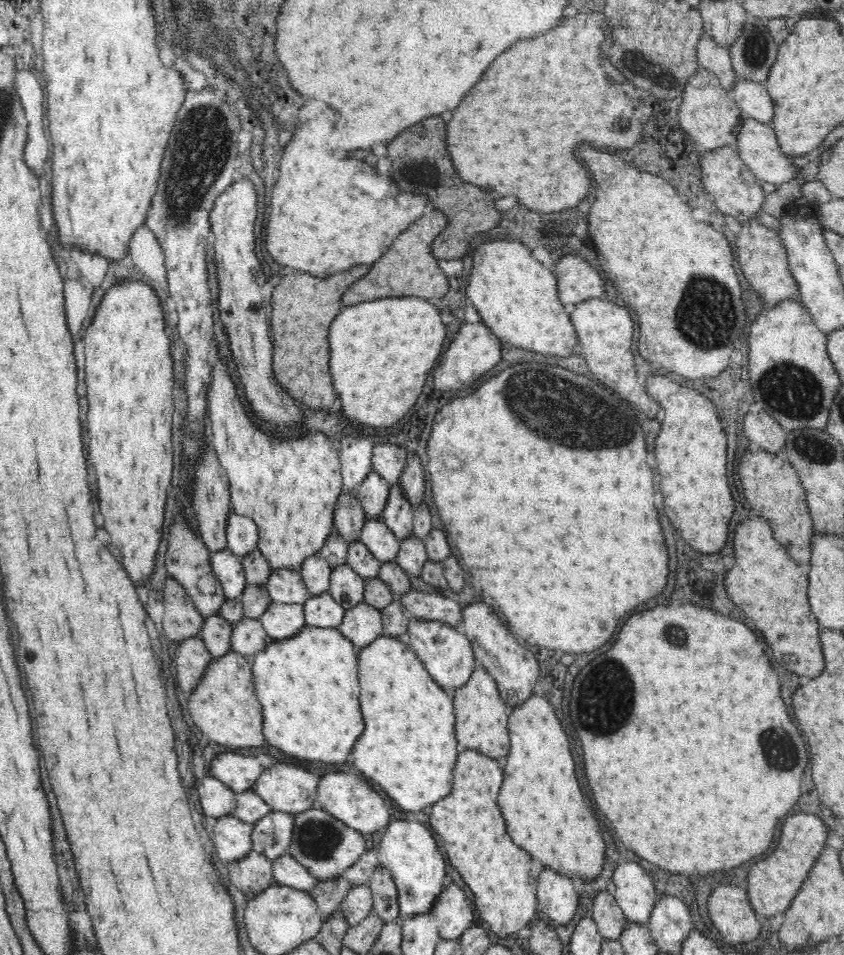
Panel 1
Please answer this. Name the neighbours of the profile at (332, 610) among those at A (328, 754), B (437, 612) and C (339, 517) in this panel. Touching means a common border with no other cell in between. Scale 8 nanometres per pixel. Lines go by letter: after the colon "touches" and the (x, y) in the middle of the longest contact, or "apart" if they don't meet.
A: touches (319, 627)
B: apart
C: apart

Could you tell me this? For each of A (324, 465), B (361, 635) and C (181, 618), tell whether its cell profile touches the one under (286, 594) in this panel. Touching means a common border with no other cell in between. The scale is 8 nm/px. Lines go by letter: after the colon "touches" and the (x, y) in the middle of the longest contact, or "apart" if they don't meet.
A: touches (286, 568)
B: apart
C: apart

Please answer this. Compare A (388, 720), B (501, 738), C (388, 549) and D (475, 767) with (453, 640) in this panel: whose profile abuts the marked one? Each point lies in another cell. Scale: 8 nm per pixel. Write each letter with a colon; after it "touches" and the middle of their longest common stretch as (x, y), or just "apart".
A: touches (427, 669)
B: touches (468, 678)
C: apart
D: apart

